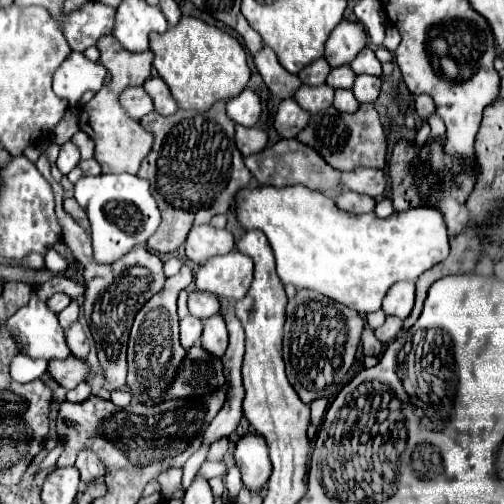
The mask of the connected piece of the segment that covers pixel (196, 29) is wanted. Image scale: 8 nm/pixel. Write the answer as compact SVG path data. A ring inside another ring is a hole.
M181 17L179 23L175 27L167 29L165 33L151 33L149 49L155 53L153 67L157 69L159 77L169 85L169 89L181 109L203 111L203 109L209 109L219 99L231 99L243 91L243 87L247 85L247 81L251 77L251 69L247 65L247 53L239 45L239 41L235 37L231 37L229 33L225 33L201 19L195 19L195 17Z

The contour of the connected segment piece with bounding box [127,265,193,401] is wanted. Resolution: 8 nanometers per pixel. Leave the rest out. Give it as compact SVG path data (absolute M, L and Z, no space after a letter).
M185 265L179 275L169 277L163 285L163 289L153 295L143 309L137 313L135 323L131 327L129 335L129 347L127 347L127 361L129 361L129 375L127 385L131 387L133 395L151 401L159 401L159 393L167 387L167 381L171 381L183 361L183 353L187 353L179 343L179 323L177 323L177 295L181 289L185 289L191 283L193 275L191 269Z

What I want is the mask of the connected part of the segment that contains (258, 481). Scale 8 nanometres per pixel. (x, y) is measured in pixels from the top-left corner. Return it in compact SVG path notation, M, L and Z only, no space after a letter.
M247 431L241 435L235 449L235 463L241 469L243 485L247 485L247 489L255 491L267 485L271 475L269 445L259 433Z

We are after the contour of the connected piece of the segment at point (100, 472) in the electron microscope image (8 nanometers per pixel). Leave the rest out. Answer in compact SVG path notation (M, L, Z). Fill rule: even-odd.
M81 449L79 455L77 455L77 461L75 465L79 467L81 471L81 481L89 483L89 481L95 481L99 477L105 475L105 465L103 461L97 457L97 453L93 453L91 449Z

